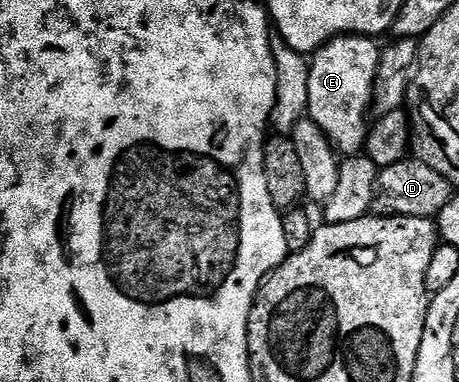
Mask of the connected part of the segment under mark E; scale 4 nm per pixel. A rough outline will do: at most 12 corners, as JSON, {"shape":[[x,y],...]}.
{"shape":[[336,35],[309,60],[307,116],[348,157],[382,52]]}

